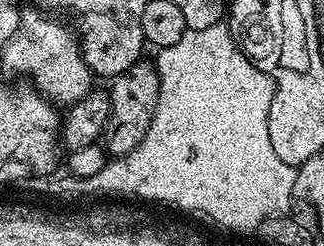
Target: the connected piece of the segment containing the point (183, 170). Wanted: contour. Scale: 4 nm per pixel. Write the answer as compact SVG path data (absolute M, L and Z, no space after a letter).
M219 23L203 29L191 29L183 35L180 43L172 43L172 47L161 50L157 54L158 82L160 83L160 99L156 103L156 115L148 127L148 135L144 135L136 148L127 157L116 157L107 160L104 171L91 177L71 177L63 175L59 181L54 181L50 189L58 197L90 197L93 193L115 193L118 199L134 199L130 197L143 197L146 201L167 201L178 209L191 209L194 213L203 213L214 221L219 221L226 229L250 229L257 230L258 225L264 219L281 214L289 210L292 205L292 191L294 190L295 166L284 163L276 151L272 151L272 143L268 139L268 111L274 98L274 80L264 71L260 71L250 62L249 57L242 54L238 44L230 35L229 28Z

